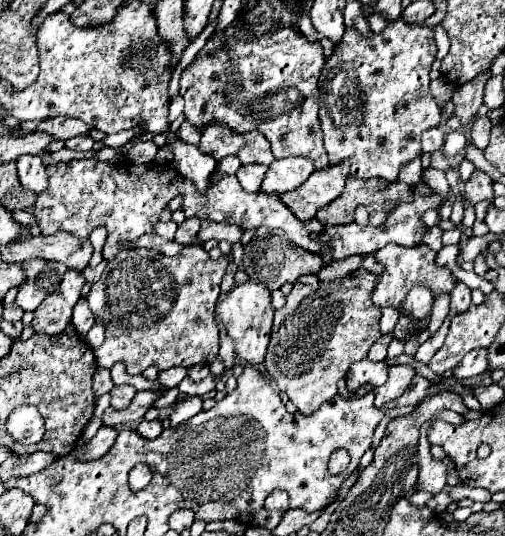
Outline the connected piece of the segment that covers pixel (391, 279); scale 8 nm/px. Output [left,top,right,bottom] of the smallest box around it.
[373,245,455,311]

